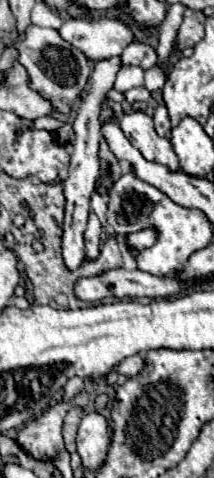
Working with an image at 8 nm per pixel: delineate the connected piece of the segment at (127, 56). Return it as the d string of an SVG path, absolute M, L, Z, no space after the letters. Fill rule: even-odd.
M131 42L123 52L121 52L121 62L123 64L135 64L141 66L143 70L151 68L157 62L157 54L149 44L143 42Z

